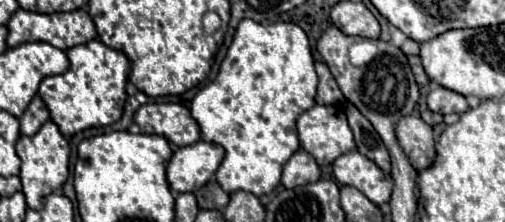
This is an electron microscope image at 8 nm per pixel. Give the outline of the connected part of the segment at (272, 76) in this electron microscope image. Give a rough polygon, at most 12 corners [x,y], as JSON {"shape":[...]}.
{"shape":[[243,19],[191,101],[225,147],[215,177],[257,197],[299,149],[317,73],[295,23]]}

